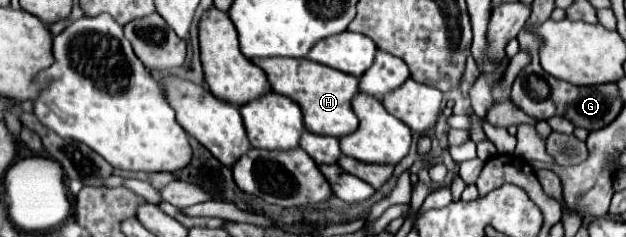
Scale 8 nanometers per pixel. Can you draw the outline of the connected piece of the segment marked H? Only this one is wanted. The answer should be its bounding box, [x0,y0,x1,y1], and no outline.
[253,58,359,136]

